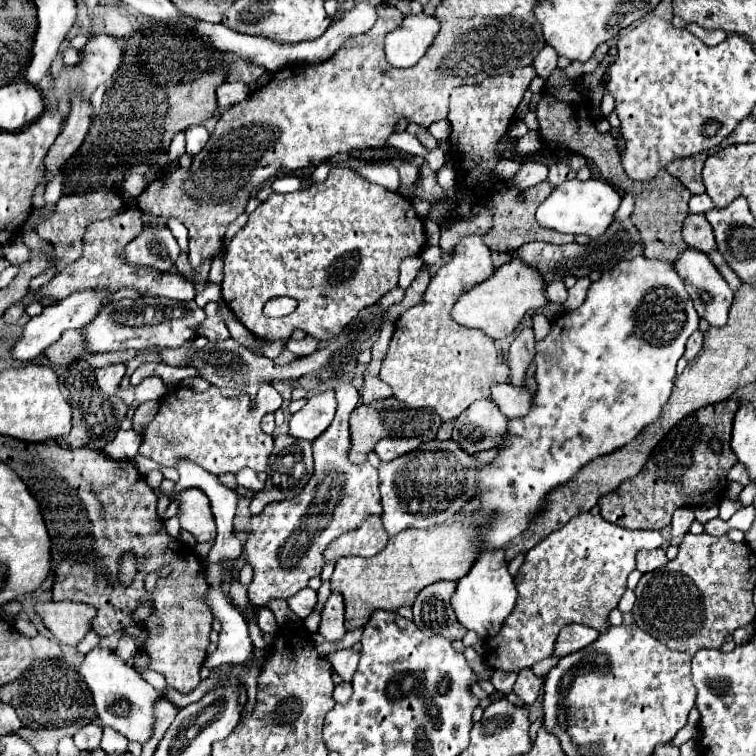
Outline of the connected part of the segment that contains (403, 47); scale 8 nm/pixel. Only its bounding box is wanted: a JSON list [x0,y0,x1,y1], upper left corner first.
[385,13,439,67]

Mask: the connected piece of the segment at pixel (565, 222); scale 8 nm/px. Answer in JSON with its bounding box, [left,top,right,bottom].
[537,179,621,239]

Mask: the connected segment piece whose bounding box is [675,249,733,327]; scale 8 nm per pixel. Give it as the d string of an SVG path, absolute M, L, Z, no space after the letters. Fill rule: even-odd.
M687 249L681 255L681 259L675 263L675 269L685 279L685 289L689 291L699 317L705 319L713 327L725 325L727 323L727 315L729 315L729 307L733 303L733 291L729 289L729 285L723 279L723 275L715 269L715 265L711 263L711 259L705 253L701 253L701 251Z

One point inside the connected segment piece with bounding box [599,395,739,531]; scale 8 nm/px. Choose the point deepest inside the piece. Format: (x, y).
(681, 472)

